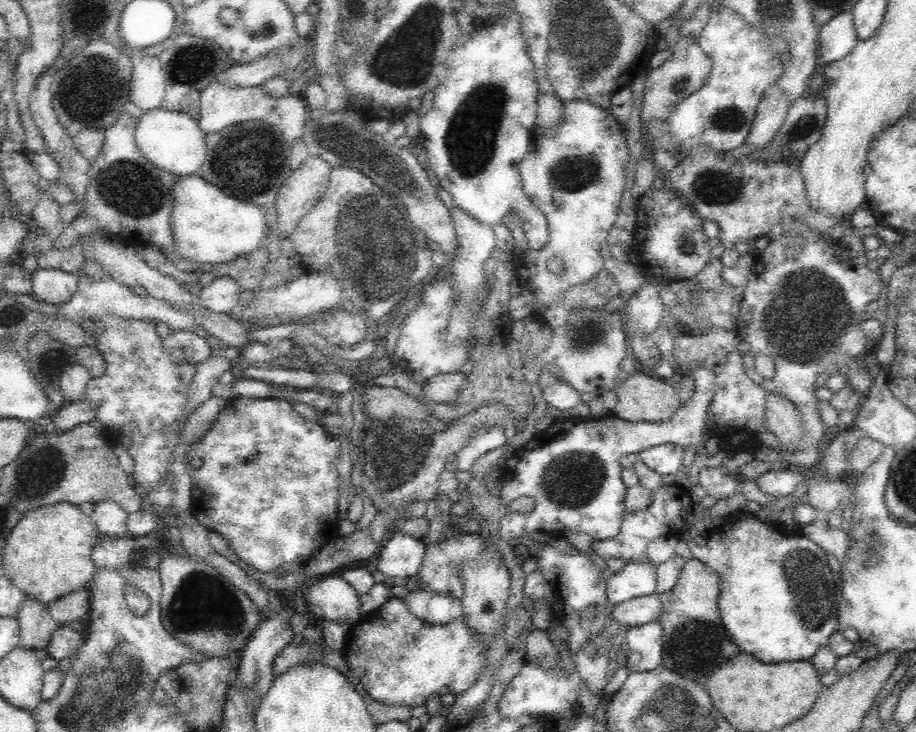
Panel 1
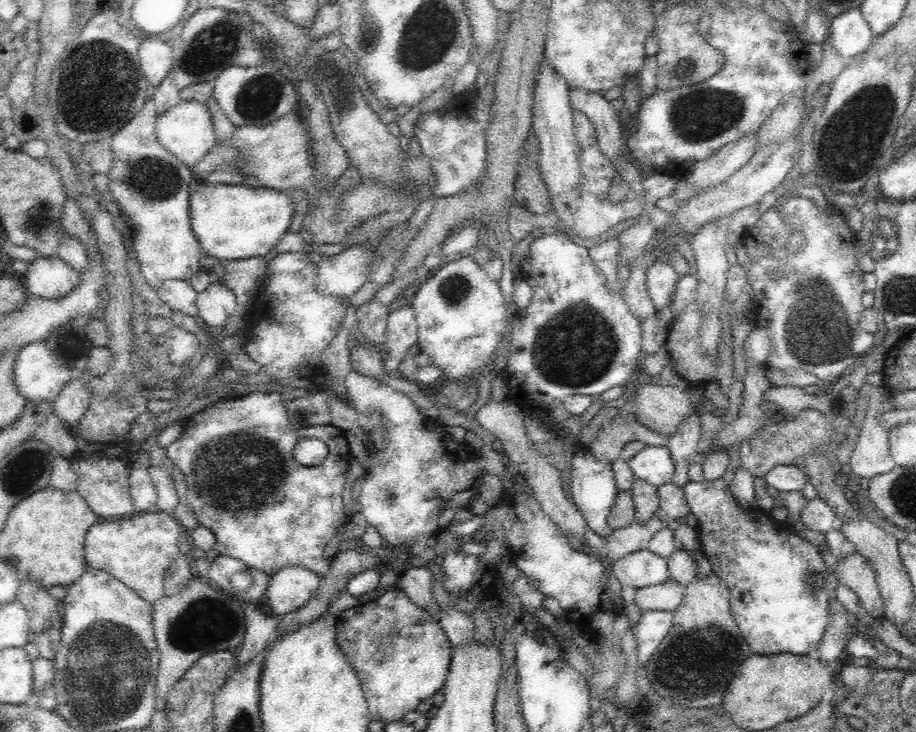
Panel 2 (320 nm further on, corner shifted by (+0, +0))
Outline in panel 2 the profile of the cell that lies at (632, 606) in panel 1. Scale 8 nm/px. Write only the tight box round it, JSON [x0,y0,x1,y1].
[635,578,686,612]

